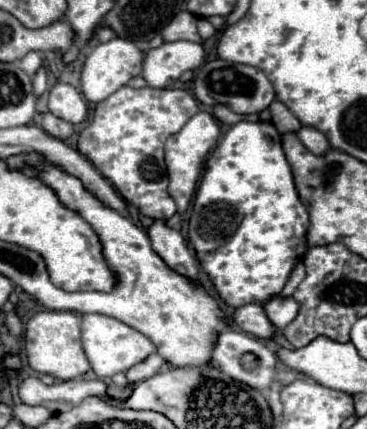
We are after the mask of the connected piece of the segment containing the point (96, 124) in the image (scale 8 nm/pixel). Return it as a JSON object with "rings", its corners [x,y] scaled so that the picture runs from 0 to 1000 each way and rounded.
{"rings":[[[332,203],[262,245],[256,277],[213,319],[213,352],[316,436],[327,459],[376,483],[409,510],[463,510],[480,473],[458,455],[447,333],[545,259],[540,235],[507,207],[360,207]]]}

